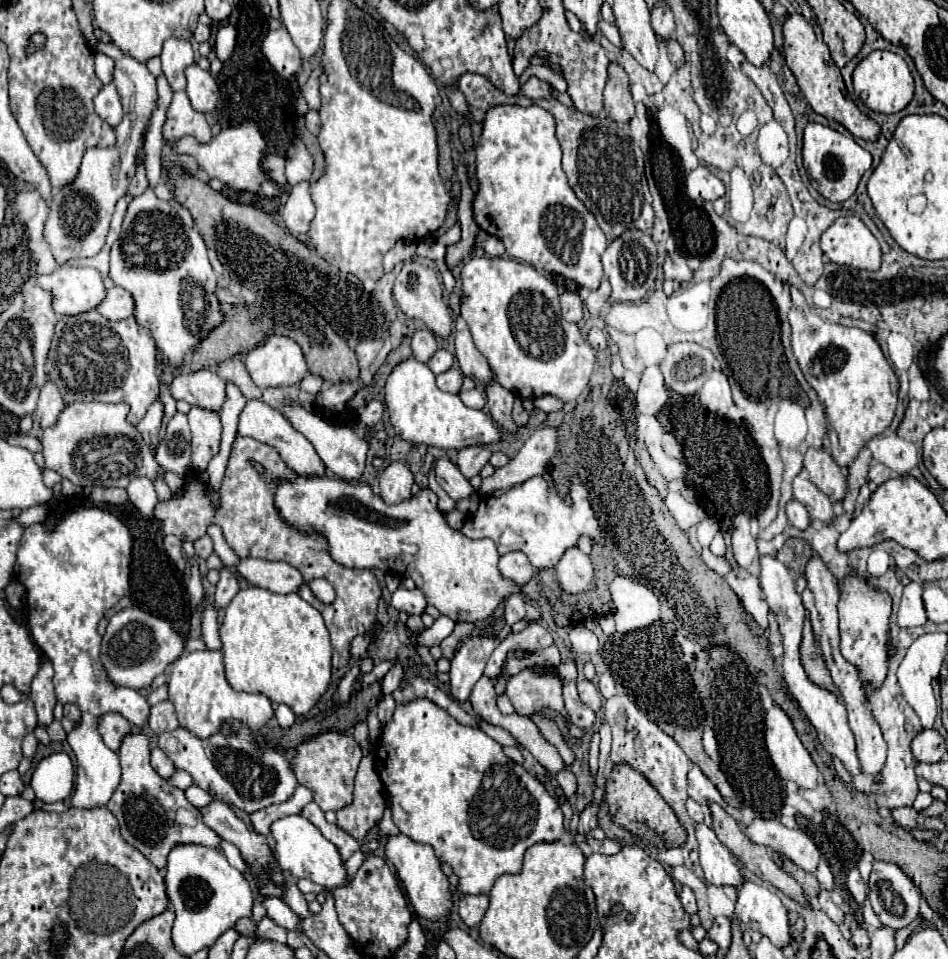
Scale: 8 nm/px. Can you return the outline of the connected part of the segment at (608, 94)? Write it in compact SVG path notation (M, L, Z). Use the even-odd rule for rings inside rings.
M610 62L608 66L608 82L604 88L604 114L618 126L626 126L634 116L628 74L620 64L614 62Z

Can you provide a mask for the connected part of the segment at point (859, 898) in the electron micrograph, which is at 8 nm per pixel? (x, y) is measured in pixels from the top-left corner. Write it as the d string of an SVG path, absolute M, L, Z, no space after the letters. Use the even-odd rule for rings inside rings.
M852 868L852 870L848 872L846 886L848 886L850 894L854 896L854 900L856 900L858 904L862 904L862 902L864 902L864 898L866 898L866 888L864 888L866 884L864 884L864 880L862 880L862 876L860 876L858 868Z

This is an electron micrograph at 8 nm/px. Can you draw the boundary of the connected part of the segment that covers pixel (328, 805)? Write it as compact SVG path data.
M326 730L314 738L300 742L294 748L294 756L292 756L290 764L296 774L296 780L312 792L314 802L324 812L328 812L328 810L338 812L340 808L346 808L348 804L352 804L354 776L356 776L360 758L362 758L360 744L352 736L348 736L344 732L336 732L336 730Z

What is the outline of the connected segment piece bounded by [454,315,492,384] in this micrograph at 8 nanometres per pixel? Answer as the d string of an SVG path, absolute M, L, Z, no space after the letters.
M455 315L454 332L455 355L460 364L460 370L464 374L472 374L476 380L486 384L492 378L492 370L490 370L486 358L476 350L470 328L460 315Z

